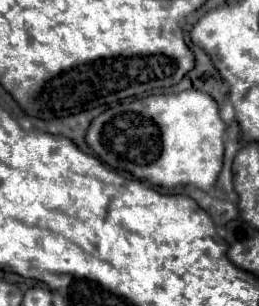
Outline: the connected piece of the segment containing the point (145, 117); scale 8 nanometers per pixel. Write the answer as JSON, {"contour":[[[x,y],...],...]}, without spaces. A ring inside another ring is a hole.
{"contour":[[[189,89],[181,93],[161,93],[161,95],[149,95],[143,99],[135,99],[131,103],[117,105],[113,109],[103,111],[99,117],[91,121],[89,133],[87,133],[87,145],[97,153],[101,161],[105,161],[109,167],[121,171],[129,171],[133,177],[147,181],[157,187],[175,187],[175,185],[195,185],[203,191],[209,191],[217,175],[223,169],[223,135],[227,125],[219,117],[219,105],[217,101],[203,91]]]}

